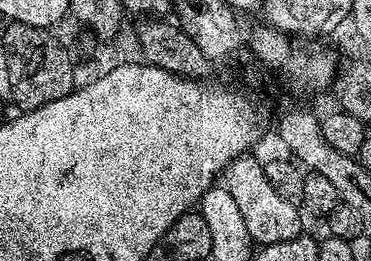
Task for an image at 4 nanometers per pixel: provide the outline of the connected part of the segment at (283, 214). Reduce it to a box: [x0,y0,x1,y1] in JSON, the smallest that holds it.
[222,153,301,245]

